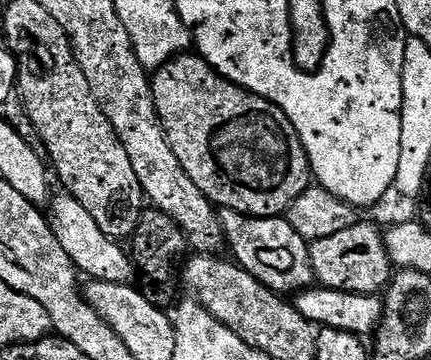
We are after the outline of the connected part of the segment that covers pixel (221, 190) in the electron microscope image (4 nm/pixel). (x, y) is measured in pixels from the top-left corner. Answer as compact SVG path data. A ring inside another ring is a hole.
M190 55L173 57L172 60L164 63L159 69L153 70L150 82L150 90L154 92L158 118L164 127L164 135L168 139L168 143L180 163L180 167L184 167L184 171L188 171L188 179L192 179L192 183L196 183L196 187L200 187L200 191L204 191L206 198L219 210L231 209L232 211L240 211L249 217L283 216L292 207L292 203L296 203L296 199L300 199L300 195L304 195L304 191L312 184L310 160L304 151L302 140L296 131L296 127L292 127L288 115L284 115L284 111L279 105L274 105L268 99L264 99L260 95L256 95L252 91L232 83L227 77L221 77L203 57L197 55L186 56Z

